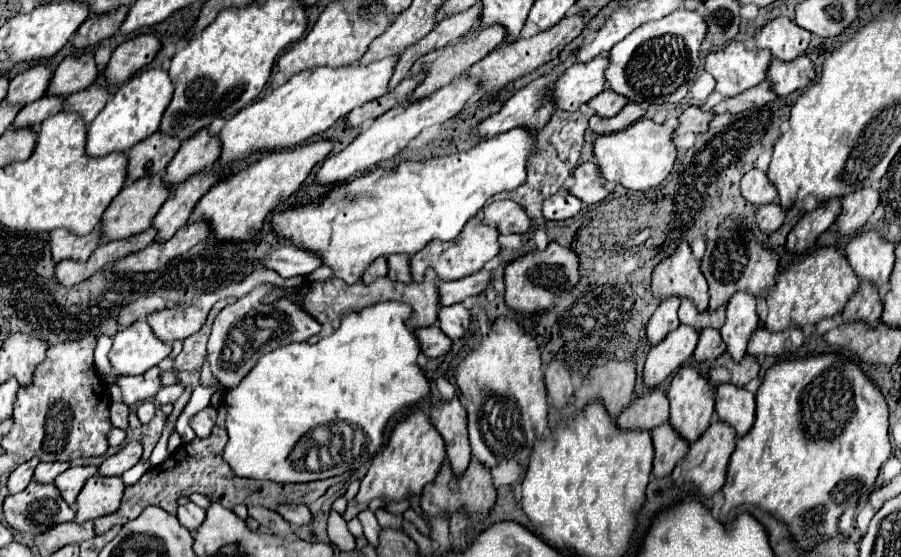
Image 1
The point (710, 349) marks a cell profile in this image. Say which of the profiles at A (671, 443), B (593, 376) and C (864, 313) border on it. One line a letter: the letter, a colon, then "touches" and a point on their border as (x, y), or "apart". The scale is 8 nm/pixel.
A: apart
B: apart
C: apart

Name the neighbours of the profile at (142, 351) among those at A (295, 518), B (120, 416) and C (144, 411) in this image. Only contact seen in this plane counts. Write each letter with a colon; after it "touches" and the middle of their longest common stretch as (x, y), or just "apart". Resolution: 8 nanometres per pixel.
A: apart
B: apart
C: apart

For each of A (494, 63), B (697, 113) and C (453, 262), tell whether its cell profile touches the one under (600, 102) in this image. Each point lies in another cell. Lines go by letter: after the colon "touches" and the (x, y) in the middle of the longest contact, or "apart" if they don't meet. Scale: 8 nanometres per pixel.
A: apart
B: apart
C: apart

